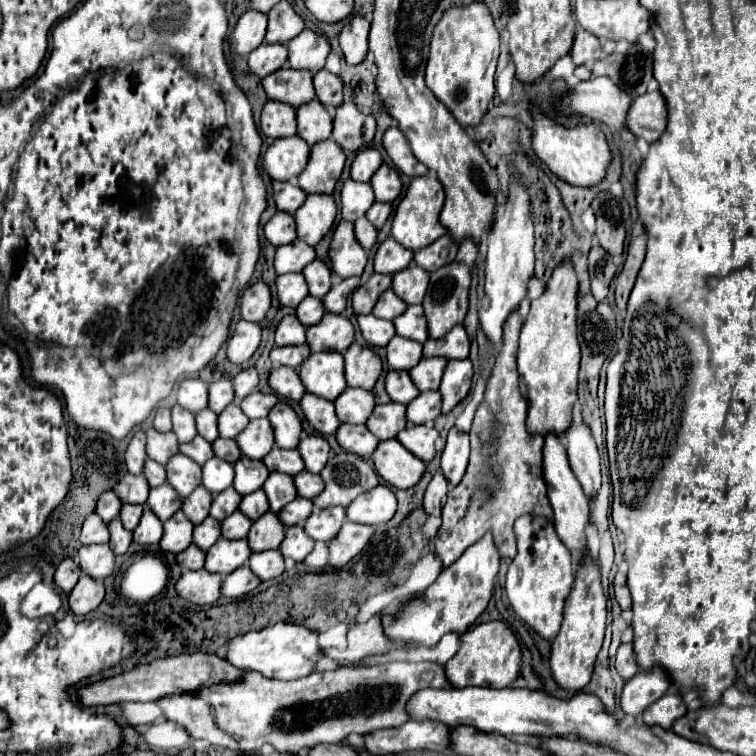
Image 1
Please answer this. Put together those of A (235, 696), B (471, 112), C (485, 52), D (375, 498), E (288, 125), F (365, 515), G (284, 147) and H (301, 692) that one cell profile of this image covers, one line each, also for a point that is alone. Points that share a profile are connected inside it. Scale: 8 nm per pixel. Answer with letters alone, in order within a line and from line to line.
A H
B C
D F
E
G

